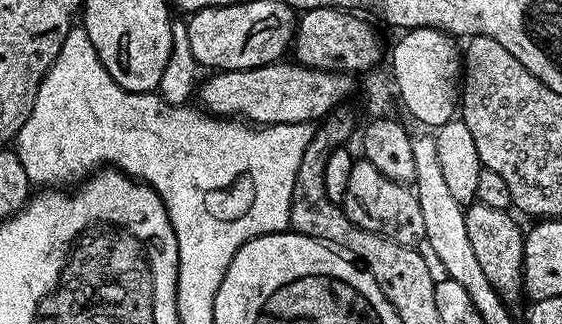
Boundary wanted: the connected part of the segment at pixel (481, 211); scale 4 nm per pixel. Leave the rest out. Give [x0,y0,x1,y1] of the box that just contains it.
[466,202,524,301]

